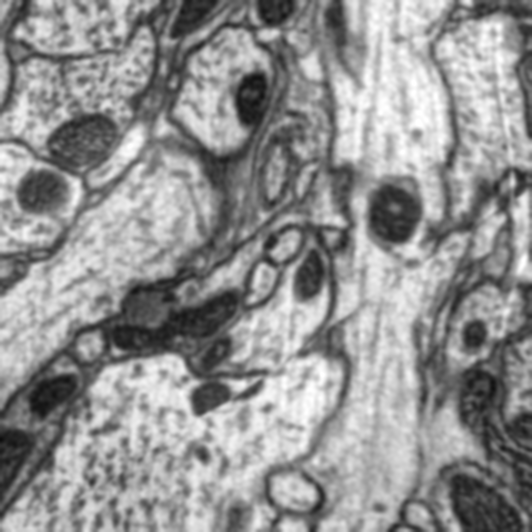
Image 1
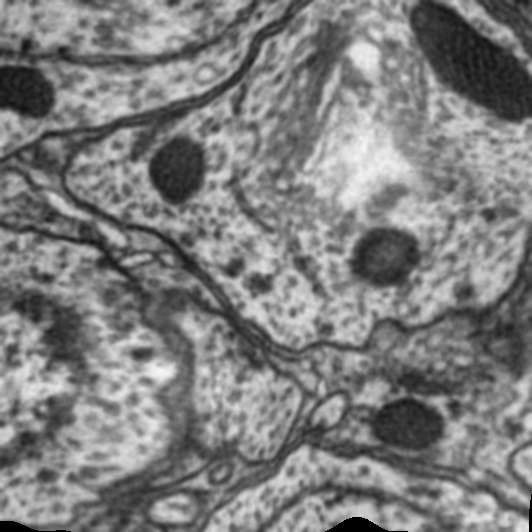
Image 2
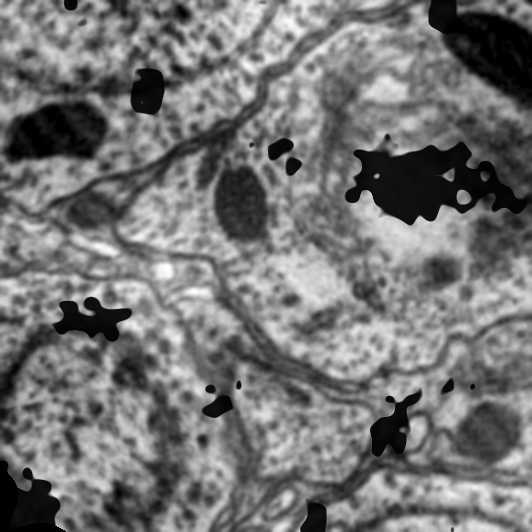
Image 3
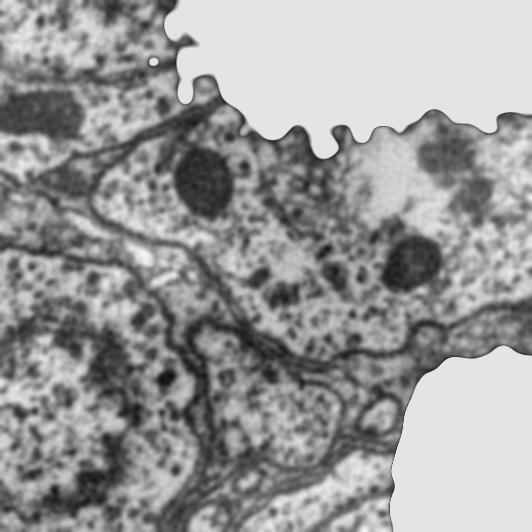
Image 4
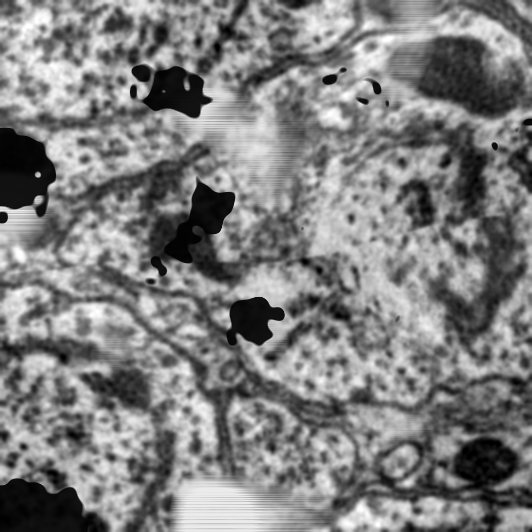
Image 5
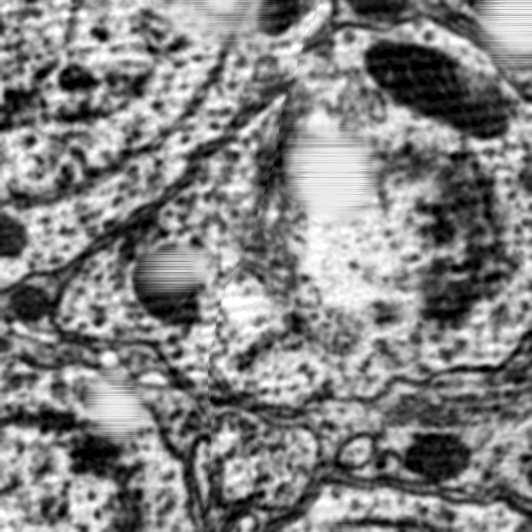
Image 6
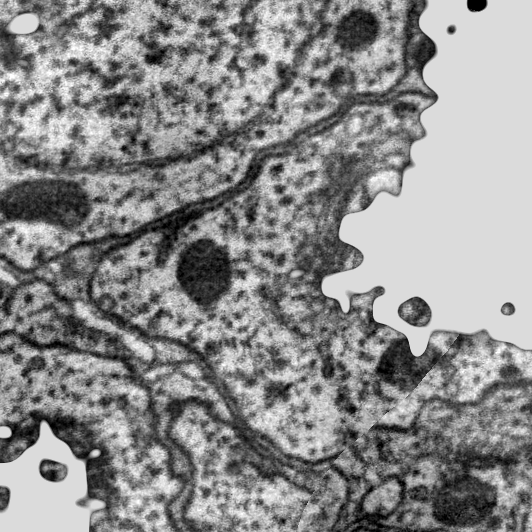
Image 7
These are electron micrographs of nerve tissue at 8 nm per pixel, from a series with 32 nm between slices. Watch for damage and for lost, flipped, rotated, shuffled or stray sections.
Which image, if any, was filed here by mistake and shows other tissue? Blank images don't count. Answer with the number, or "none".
1

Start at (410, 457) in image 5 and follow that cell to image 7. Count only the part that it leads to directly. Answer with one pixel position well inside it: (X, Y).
(382, 501)

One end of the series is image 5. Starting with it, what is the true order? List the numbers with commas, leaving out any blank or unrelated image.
5, 6, 3, 4, 2, 7

